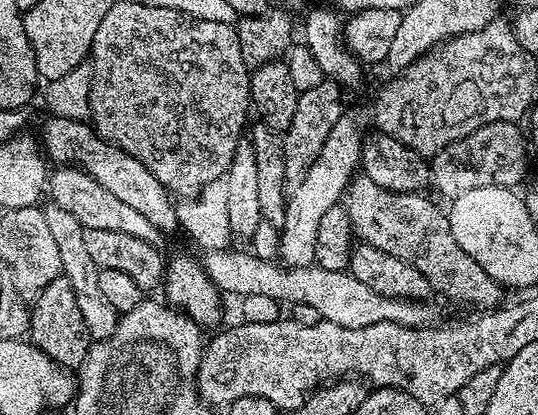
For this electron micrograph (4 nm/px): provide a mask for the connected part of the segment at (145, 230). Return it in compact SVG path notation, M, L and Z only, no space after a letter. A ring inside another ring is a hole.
M67 166L58 169L57 172L54 171L49 177L47 192L48 195L51 194L50 201L52 205L71 214L80 222L84 229L89 228L103 230L104 232L129 234L153 247L162 247L161 244L165 240L163 232L151 225L151 222L143 217L143 214L139 214L139 210L134 210L127 203L119 201L119 198L108 193L107 190L103 189L103 186L99 186L81 169Z

